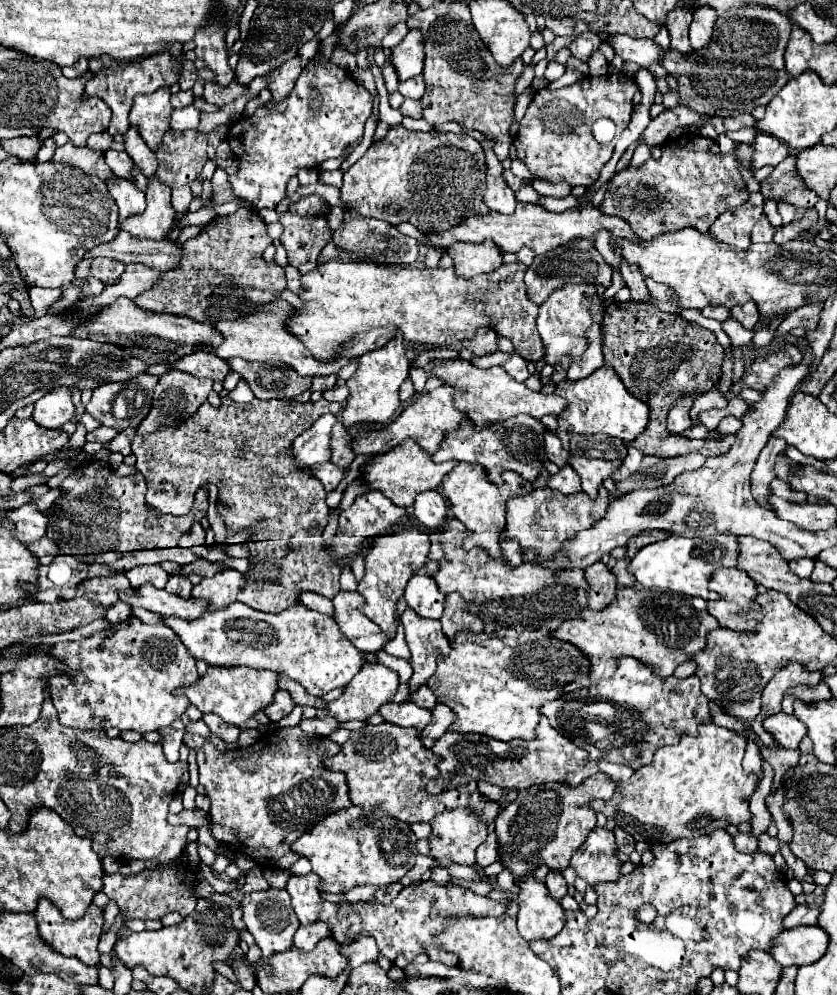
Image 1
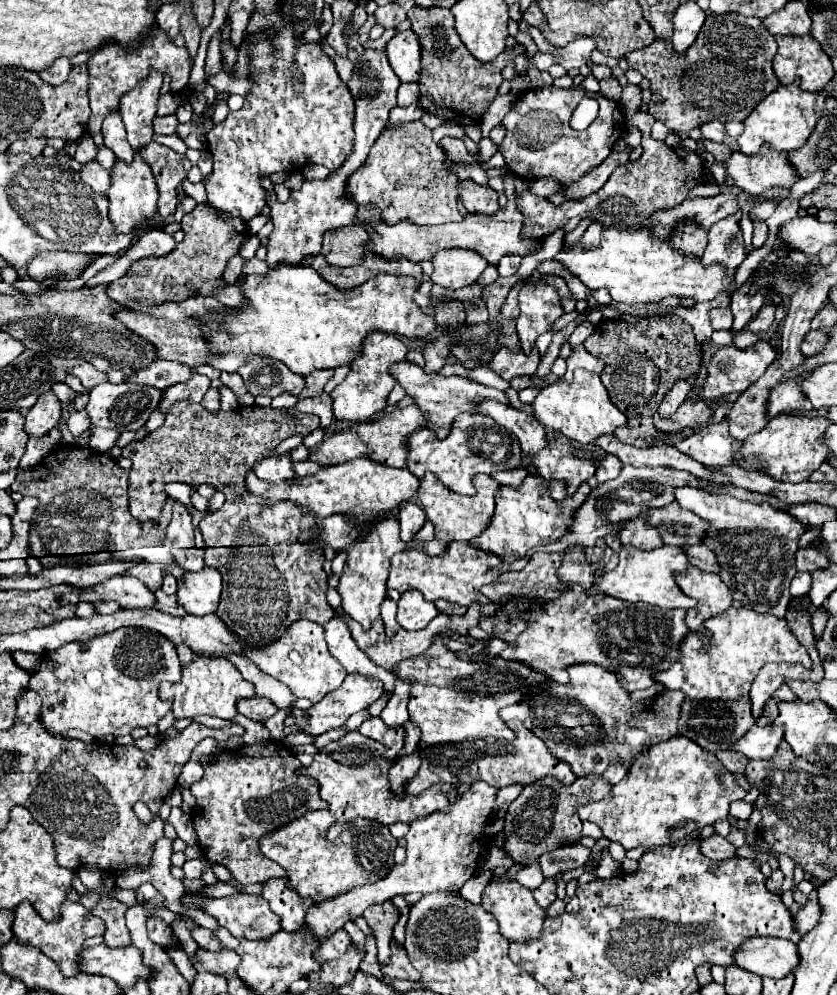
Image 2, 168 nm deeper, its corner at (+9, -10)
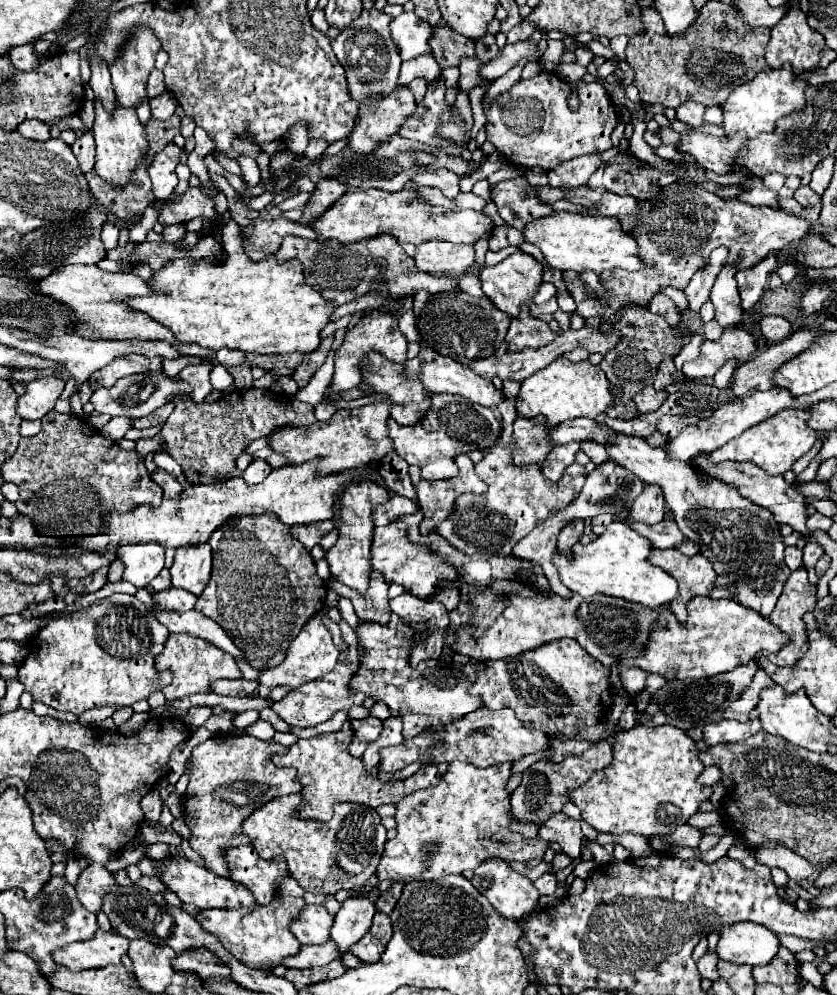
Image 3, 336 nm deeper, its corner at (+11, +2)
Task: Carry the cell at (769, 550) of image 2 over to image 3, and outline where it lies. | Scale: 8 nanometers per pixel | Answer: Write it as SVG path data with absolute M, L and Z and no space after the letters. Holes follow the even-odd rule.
M619 434L607 452L613 462L623 464L643 482L659 484L669 508L675 512L677 526L685 536L699 546L699 552L707 560L711 560L719 576L731 576L737 600L767 618L781 596L787 576L791 574L783 564L785 544L779 524L773 520L775 516L771 516L767 508L759 508L755 502L743 498L735 486L717 478L703 480L689 462L679 464L679 460L667 460L663 448L653 448L641 438Z

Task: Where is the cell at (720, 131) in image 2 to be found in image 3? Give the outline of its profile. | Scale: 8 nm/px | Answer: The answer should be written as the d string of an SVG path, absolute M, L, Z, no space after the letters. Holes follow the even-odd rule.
M685 102L677 108L677 118L691 126L699 126L701 122L705 122L703 114L705 114L705 106L697 104L697 102Z

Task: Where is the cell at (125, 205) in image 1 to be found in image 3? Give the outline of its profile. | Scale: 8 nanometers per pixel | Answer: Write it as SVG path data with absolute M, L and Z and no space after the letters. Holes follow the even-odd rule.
M85 132L81 138L77 138L75 144L71 146L71 150L75 152L75 158L77 158L81 170L85 174L91 172L95 166L95 140L93 140L91 132Z

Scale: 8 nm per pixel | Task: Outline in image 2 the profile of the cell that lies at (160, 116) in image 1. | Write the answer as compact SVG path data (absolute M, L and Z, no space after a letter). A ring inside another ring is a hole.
M151 70L133 90L125 92L119 100L119 114L127 128L129 144L139 150L151 142L153 118L157 116L157 96L163 82L163 74Z

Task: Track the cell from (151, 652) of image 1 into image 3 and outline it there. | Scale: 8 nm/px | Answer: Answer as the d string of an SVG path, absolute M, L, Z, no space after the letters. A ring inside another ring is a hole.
M113 594L83 614L59 618L43 628L19 666L19 682L25 684L25 690L31 692L35 700L73 714L103 706L133 706L171 682L169 674L155 672L155 658L163 652L167 636L167 628L163 628L163 624L159 624L159 620L155 620L155 616L135 596Z

